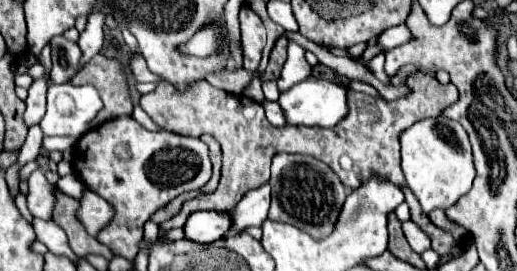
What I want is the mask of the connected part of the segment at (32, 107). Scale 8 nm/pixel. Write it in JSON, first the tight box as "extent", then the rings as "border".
{"extent":[25,80,47,126],"border":[[[35,80],[29,88],[27,96],[27,110],[25,110],[25,122],[27,126],[37,124],[43,114],[45,114],[45,92],[47,92],[47,82],[45,80]]]}

